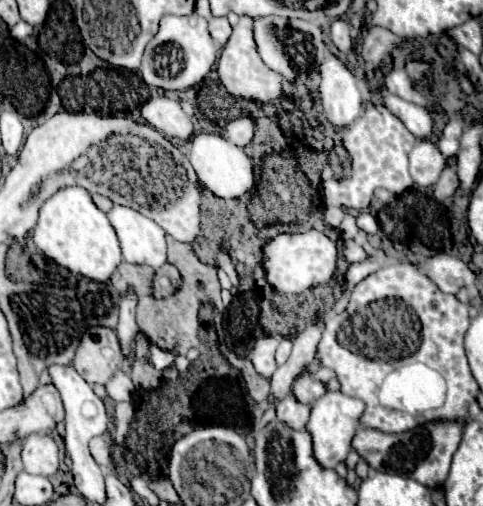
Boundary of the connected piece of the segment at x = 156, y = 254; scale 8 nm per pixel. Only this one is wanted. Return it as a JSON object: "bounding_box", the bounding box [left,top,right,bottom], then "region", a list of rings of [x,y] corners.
{"bounding_box":[108,205,166,269],"region":[[[114,205],[108,211],[108,219],[116,229],[126,263],[140,263],[152,269],[166,263],[166,231],[158,223],[122,205]]]}

